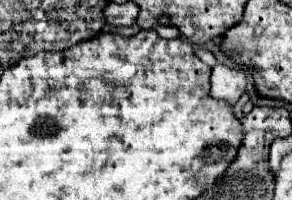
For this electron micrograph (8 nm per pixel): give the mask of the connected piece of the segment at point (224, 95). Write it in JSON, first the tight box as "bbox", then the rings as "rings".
{"bbox":[209,65,245,105],"rings":[[[215,65],[211,73],[211,91],[209,95],[219,101],[235,105],[245,93],[245,73],[241,69],[229,69],[225,65]]]}

